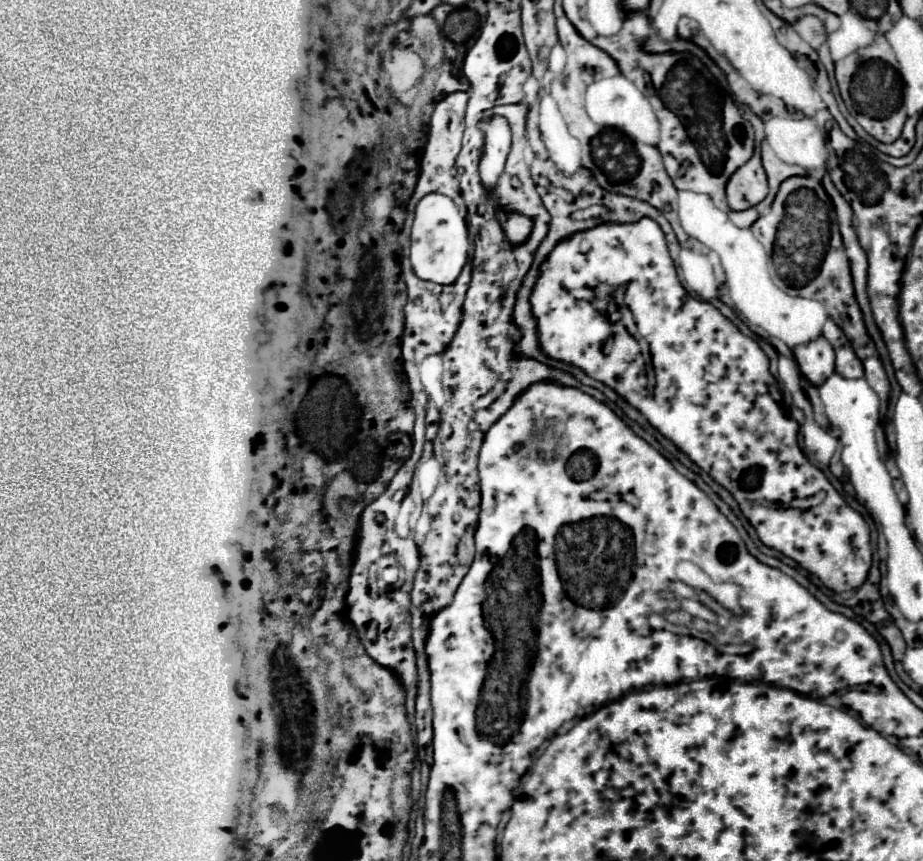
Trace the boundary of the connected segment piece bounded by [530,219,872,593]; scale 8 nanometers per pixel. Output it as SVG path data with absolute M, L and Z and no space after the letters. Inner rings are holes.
M638 219L638 223L598 223L598 227L592 227L590 231L578 231L570 235L570 239L556 243L550 255L538 265L538 279L530 293L530 309L538 323L536 329L540 349L548 357L570 363L582 369L588 377L612 387L620 397L636 407L652 427L656 427L716 483L732 493L764 545L794 559L834 593L858 589L866 581L872 565L868 525L858 511L844 503L836 489L826 481L824 473L816 469L800 451L798 423L784 413L774 397L774 377L768 371L768 357L760 345L742 335L714 305L698 301L690 297L686 289L682 289L666 247L664 233L656 221ZM582 239L590 243L588 253L578 249ZM602 283L628 283L626 303L648 349L642 351L640 343L630 337L614 302L611 301L606 313L602 313L592 305L592 301L576 299L570 293L572 289L582 287L594 289ZM650 363L654 369L654 385L650 385ZM788 463L794 463L792 477ZM820 489L824 489L828 495L818 507L806 511L790 507L792 499L812 497Z

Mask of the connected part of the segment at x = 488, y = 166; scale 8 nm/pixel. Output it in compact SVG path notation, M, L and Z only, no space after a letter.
M492 117L482 123L482 131L486 137L486 147L480 161L480 177L486 187L494 187L504 171L504 163L510 151L510 127L506 119Z

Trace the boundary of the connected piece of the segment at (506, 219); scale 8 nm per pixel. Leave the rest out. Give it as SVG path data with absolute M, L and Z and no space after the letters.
M502 211L502 213L498 213L498 219L500 219L500 223L504 227L504 233L506 233L510 243L520 245L530 235L532 223L530 223L528 217L524 217L516 211Z

